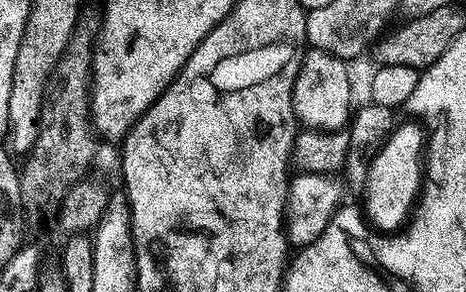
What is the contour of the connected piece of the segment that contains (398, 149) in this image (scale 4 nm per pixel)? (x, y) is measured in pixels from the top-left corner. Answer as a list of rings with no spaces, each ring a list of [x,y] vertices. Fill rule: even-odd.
[[[398,123],[386,137],[384,144],[369,163],[369,172],[364,182],[364,215],[374,229],[385,234],[398,231],[406,223],[421,190],[423,145],[426,143],[427,136],[420,123],[408,123]]]

